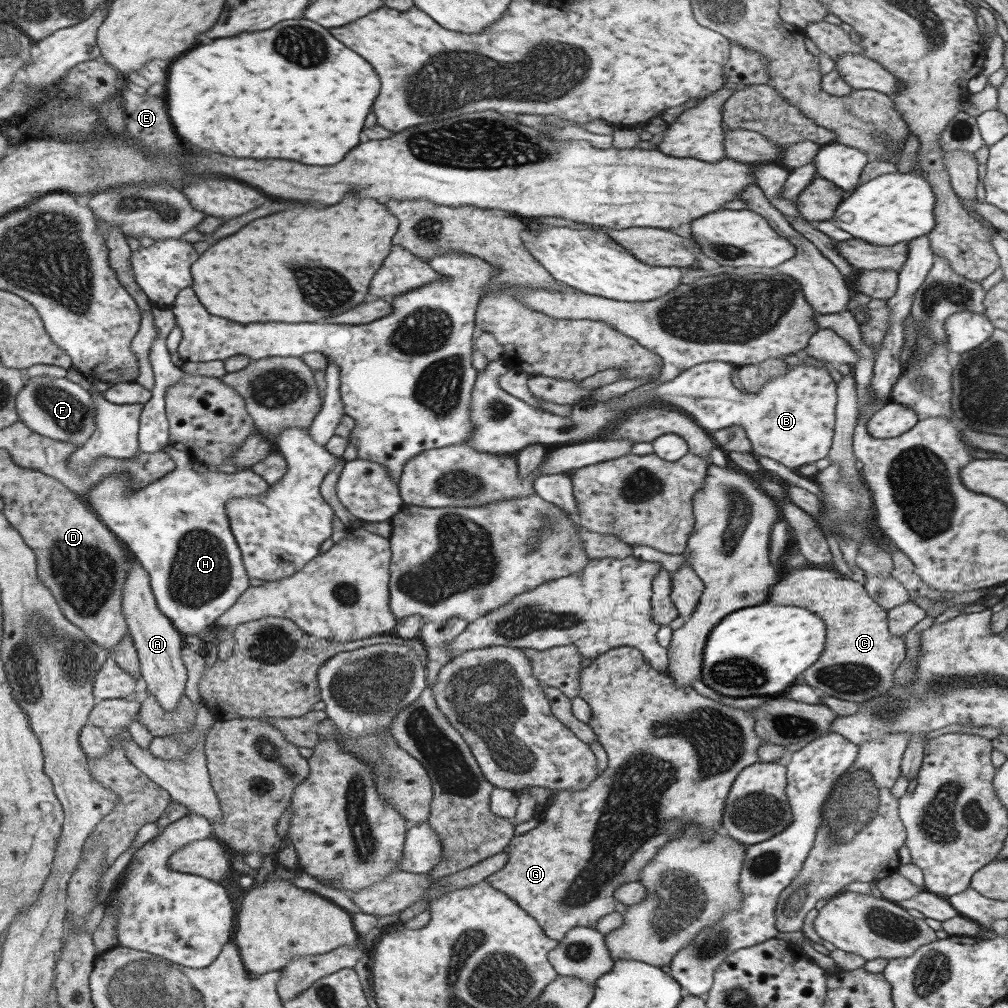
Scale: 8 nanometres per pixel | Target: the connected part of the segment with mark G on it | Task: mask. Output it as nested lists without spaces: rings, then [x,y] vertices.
[[[617,646],[617,648],[611,648],[611,650],[590,659],[588,666],[579,670],[579,694],[577,696],[589,705],[592,717],[587,721],[587,725],[591,727],[593,734],[595,734],[595,740],[605,751],[607,768],[597,774],[595,780],[583,790],[553,793],[547,801],[543,820],[538,820],[537,826],[525,832],[525,834],[513,836],[506,847],[507,862],[505,862],[503,868],[483,880],[483,882],[487,881],[491,887],[503,892],[513,902],[516,902],[519,908],[525,910],[528,915],[531,915],[531,918],[535,919],[535,922],[538,922],[539,928],[545,936],[555,941],[561,940],[565,936],[565,932],[575,928],[575,926],[594,928],[601,916],[611,914],[613,906],[615,906],[615,898],[613,898],[615,888],[619,888],[627,882],[639,880],[639,872],[645,866],[645,862],[649,862],[657,854],[659,846],[669,842],[669,840],[679,838],[679,834],[683,832],[685,826],[697,824],[703,830],[709,828],[709,830],[717,830],[721,833],[723,831],[720,826],[721,814],[731,784],[739,771],[759,762],[757,748],[765,743],[755,735],[751,709],[743,710],[733,708],[726,702],[719,703],[712,700],[711,696],[698,694],[691,687],[675,687],[673,677],[651,668],[644,656],[633,646]]]

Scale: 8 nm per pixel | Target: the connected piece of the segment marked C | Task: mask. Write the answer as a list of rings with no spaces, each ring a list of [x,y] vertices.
[[[801,568],[781,574],[769,589],[767,600],[803,607],[824,623],[825,646],[819,660],[803,672],[803,680],[821,695],[861,703],[891,690],[893,672],[905,658],[904,639],[889,633],[887,610],[869,597],[864,585],[845,579],[835,570]]]

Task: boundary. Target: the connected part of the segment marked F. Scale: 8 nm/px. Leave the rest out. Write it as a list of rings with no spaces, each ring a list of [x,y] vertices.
[[[21,369],[21,378],[23,387],[19,389],[19,394],[15,395],[18,420],[41,436],[71,443],[75,448],[81,447],[95,429],[95,404],[89,391],[83,390],[83,387],[65,377],[29,377],[26,369]]]

